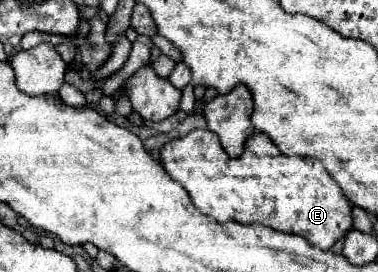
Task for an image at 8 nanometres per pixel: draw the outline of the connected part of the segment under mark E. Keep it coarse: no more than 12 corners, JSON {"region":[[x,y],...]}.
{"region":[[195,129],[161,165],[217,221],[329,251],[351,203],[319,159],[265,133],[241,157]]}

